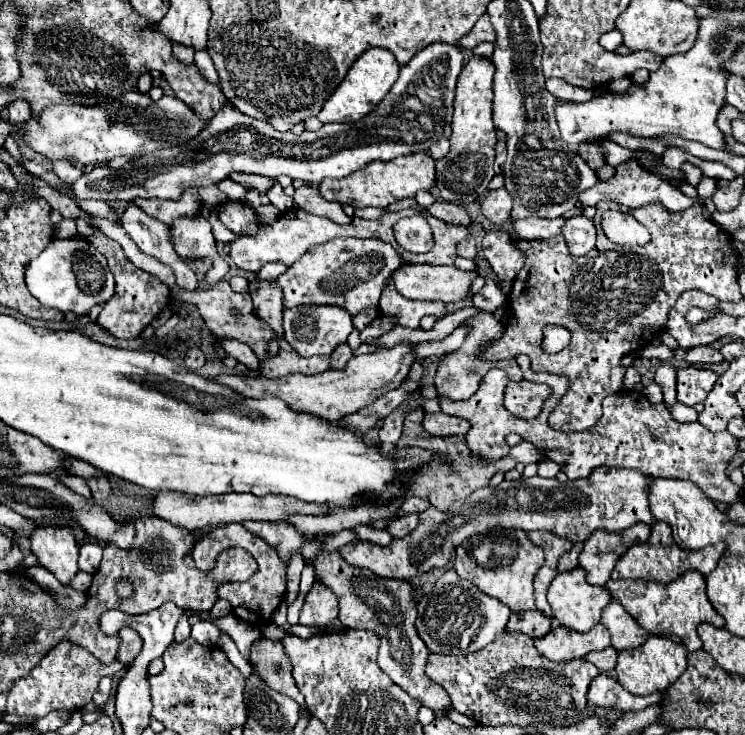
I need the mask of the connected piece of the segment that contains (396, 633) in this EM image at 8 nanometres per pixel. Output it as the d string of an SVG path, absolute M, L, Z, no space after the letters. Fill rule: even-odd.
M244 522L244 526L254 532L256 536L264 538L270 546L274 546L284 562L290 560L290 556L302 548L306 562L314 562L316 566L316 578L322 580L338 598L340 604L340 622L346 628L360 628L360 630L370 630L380 638L380 648L378 648L378 666L382 672L386 672L404 692L408 692L412 698L420 700L422 706L428 706L434 712L446 712L452 710L448 692L432 682L426 672L426 660L430 656L430 650L418 636L414 628L416 620L416 600L412 598L412 584L404 580L388 580L388 578L376 578L370 570L360 570L348 566L338 552L322 552L322 540L326 536L318 538L302 538L294 526L288 522Z

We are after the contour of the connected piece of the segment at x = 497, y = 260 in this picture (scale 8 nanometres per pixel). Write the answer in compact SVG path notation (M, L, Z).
M492 230L484 236L482 248L486 260L500 280L512 282L524 266L524 254L512 246L512 234L508 230Z

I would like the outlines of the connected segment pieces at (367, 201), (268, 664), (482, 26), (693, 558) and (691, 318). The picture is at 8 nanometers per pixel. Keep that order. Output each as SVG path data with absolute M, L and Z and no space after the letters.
M426 152L400 156L388 162L370 162L362 170L352 172L348 178L340 180L324 180L320 182L320 192L326 200L336 200L340 204L350 204L354 208L364 206L376 206L386 208L392 202L398 202L402 198L414 198L418 190L430 190L434 186L436 174L434 174L434 160Z
M258 638L250 646L250 662L260 678L272 690L296 700L300 706L304 706L304 696L300 694L294 678L292 678L292 664L288 660L288 654L284 652L284 646L280 640L268 640Z
M484 14L484 16L474 24L474 28L472 28L466 36L462 36L462 38L458 40L456 46L462 46L462 48L472 50L472 48L476 48L476 44L480 44L480 42L494 42L494 40L496 40L496 34L494 34L494 30L492 30L490 18L488 18L488 14Z
M656 522L652 526L652 532L650 532L650 538L648 542L644 544L636 544L632 548L628 548L628 552L622 554L622 558L618 560L614 572L612 572L612 580L618 580L618 578L632 578L632 580L644 580L644 582L672 582L676 580L678 576L682 576L684 572L688 570L696 570L700 574L710 574L714 568L716 568L716 562L718 558L722 556L722 552L726 550L726 544L716 544L716 546L706 546L698 552L684 552L680 548L676 548L672 544L672 528L664 522Z
M692 308L686 312L686 322L688 324L700 324L700 322L706 322L710 316L714 316L714 312L708 312L704 308Z

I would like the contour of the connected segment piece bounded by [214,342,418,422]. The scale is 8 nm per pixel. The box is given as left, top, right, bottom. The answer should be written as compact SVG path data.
M402 342L396 346L378 346L376 352L370 354L362 354L362 356L354 356L348 360L348 364L342 370L328 370L324 374L316 374L316 376L306 376L306 374L290 374L288 378L264 378L264 376L226 376L220 374L214 380L230 386L234 392L248 396L248 398L266 398L266 396L274 396L284 400L290 408L294 410L304 410L310 412L314 416L320 416L322 420L328 422L336 422L342 416L348 416L352 412L358 412L360 408L372 404L380 398L384 392L398 388L410 372L410 366L414 362L418 362L416 354L414 354L414 346L412 342Z

